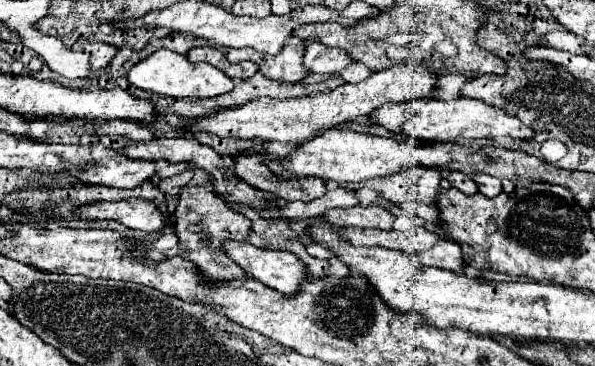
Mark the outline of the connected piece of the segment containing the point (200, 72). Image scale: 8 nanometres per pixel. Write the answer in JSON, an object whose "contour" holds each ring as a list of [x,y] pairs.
{"contour":[[[158,49],[140,63],[136,63],[128,73],[128,83],[166,97],[174,99],[202,99],[202,97],[216,97],[222,93],[228,93],[234,89],[234,81],[226,77],[220,69],[208,65],[208,63],[190,63],[184,55],[174,53],[170,49]]]}

